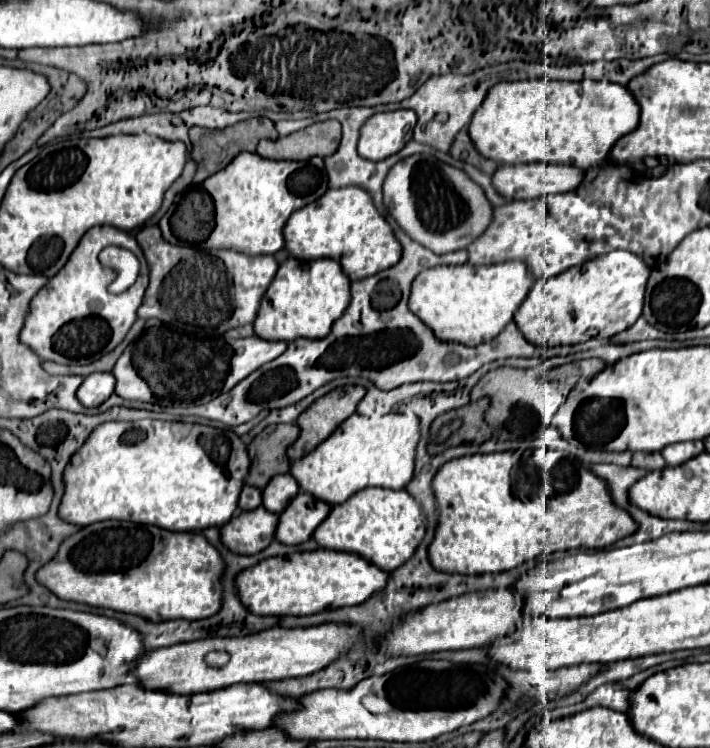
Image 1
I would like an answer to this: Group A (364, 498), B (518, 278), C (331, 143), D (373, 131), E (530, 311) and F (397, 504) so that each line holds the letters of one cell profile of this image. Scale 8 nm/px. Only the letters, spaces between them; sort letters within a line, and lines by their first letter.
A F
B
C
D
E

